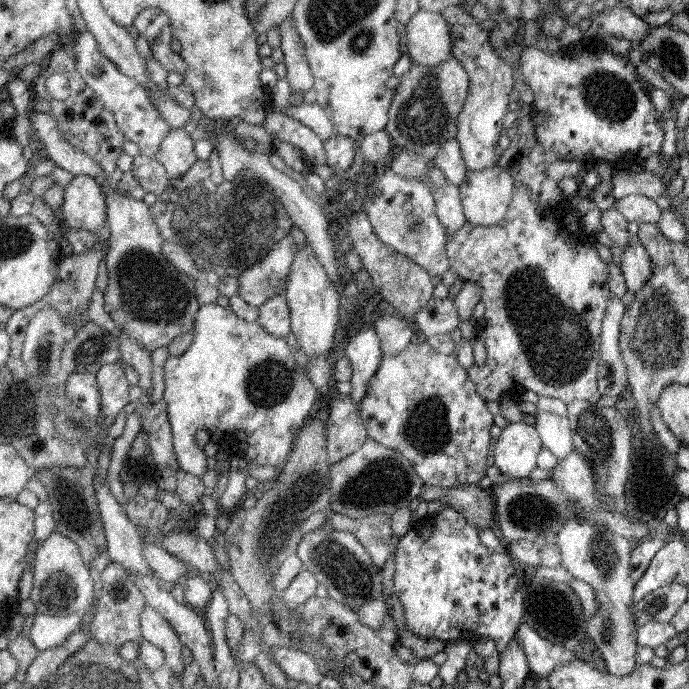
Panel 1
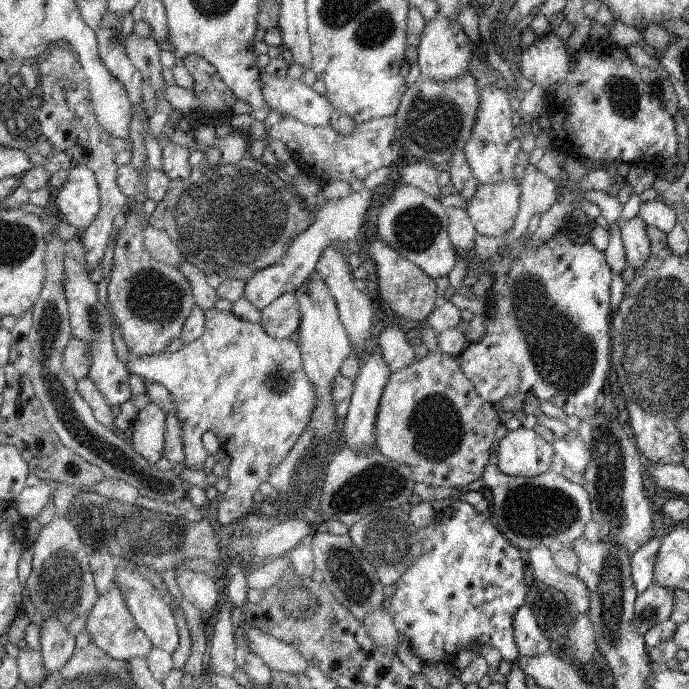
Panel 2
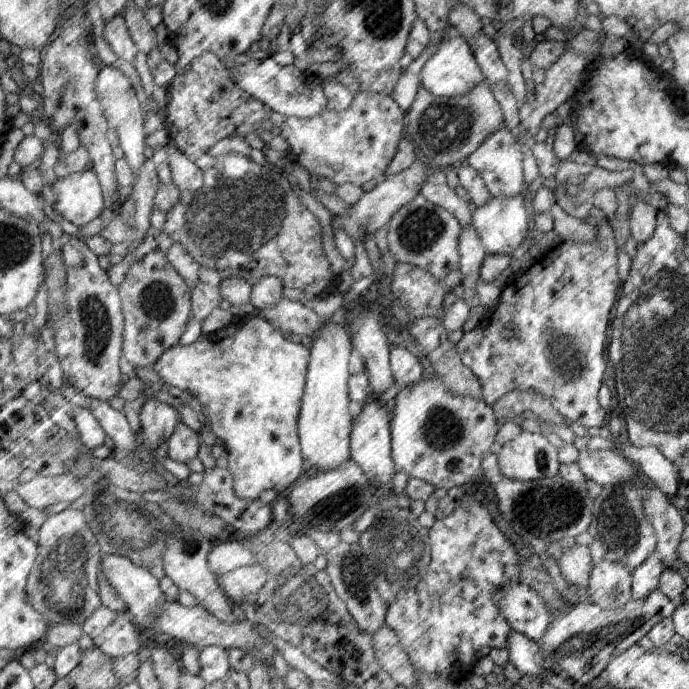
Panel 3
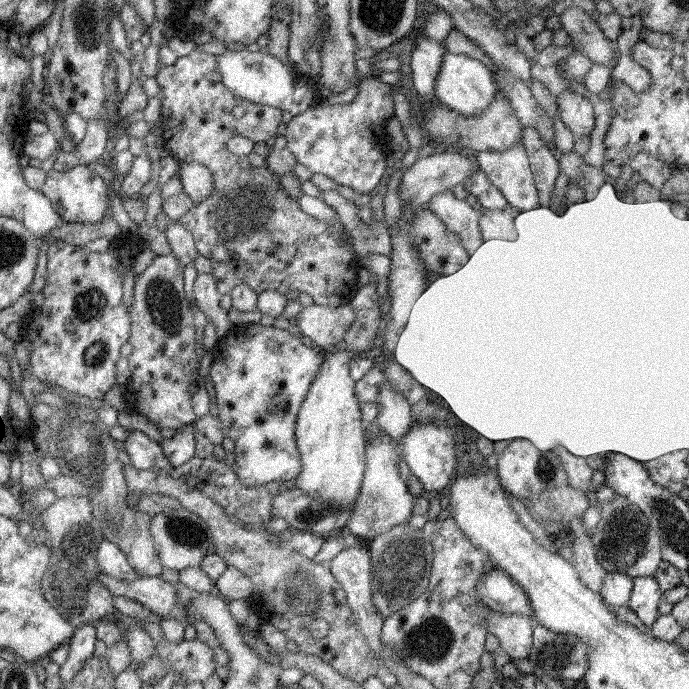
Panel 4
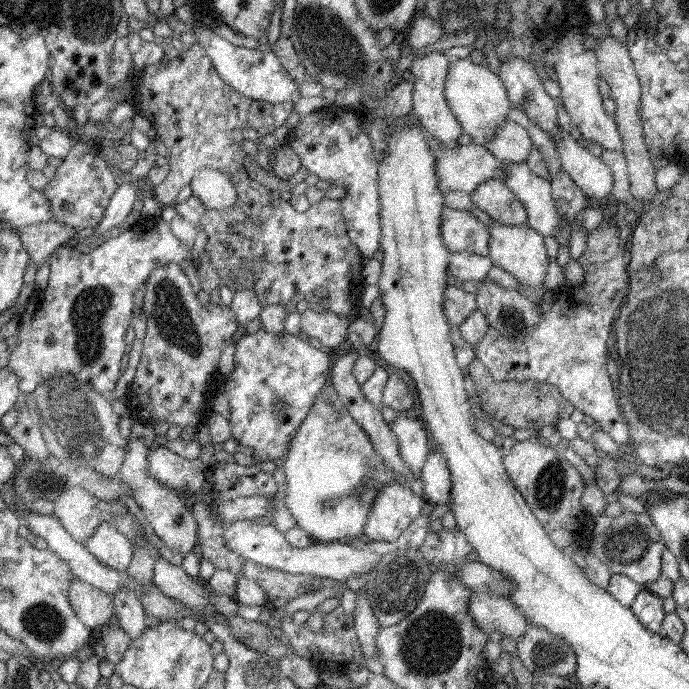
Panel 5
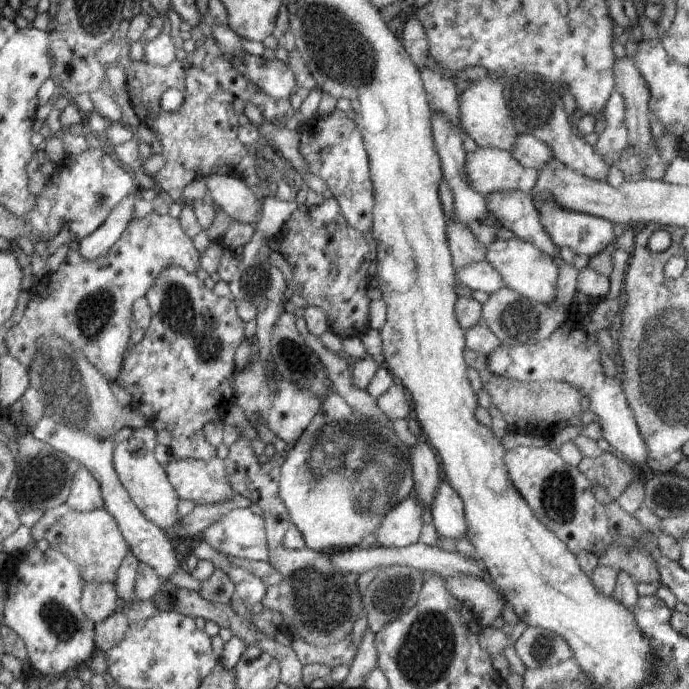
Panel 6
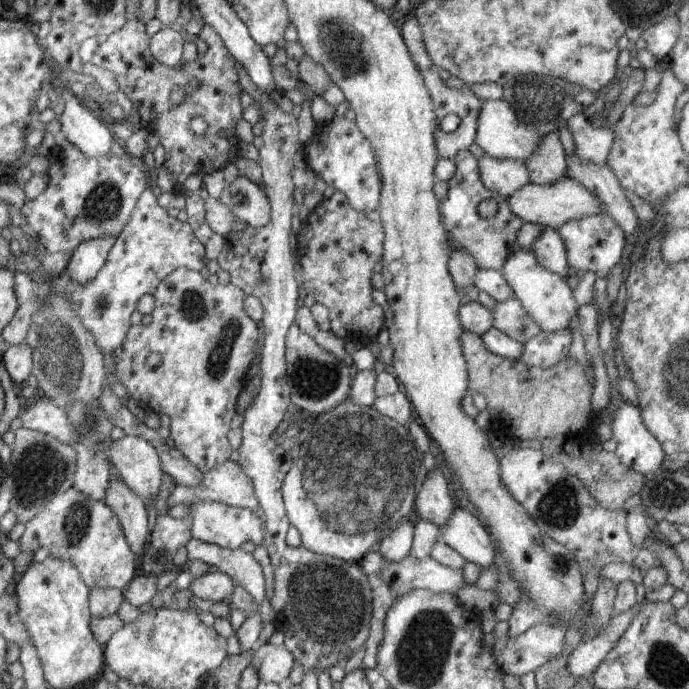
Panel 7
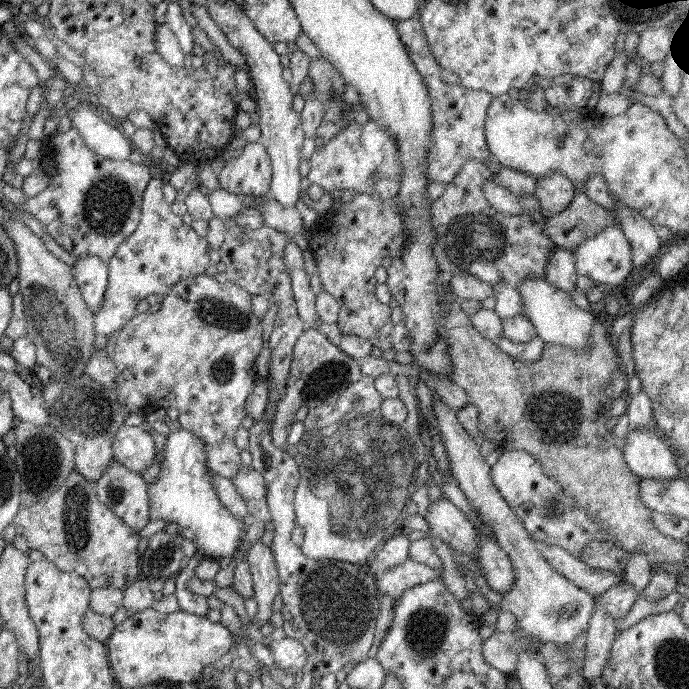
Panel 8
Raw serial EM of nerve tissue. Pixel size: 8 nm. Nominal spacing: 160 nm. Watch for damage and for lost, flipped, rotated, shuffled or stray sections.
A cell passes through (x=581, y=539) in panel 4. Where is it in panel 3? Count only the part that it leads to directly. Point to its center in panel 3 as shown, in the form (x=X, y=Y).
(x=576, y=564)

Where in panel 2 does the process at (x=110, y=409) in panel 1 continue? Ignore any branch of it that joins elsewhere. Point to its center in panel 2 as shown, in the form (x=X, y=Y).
(x=88, y=321)

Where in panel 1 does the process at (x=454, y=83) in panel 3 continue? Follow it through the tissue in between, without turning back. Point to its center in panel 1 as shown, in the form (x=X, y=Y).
(x=428, y=36)

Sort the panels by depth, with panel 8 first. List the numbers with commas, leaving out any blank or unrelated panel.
8, 7, 6, 5, 4, 3, 2, 1

